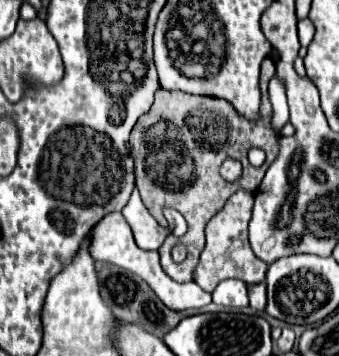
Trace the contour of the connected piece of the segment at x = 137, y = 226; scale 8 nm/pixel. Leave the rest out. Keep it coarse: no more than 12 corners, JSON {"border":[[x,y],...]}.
{"border":[[132,192],[122,216],[142,250],[158,250],[168,236]]}

